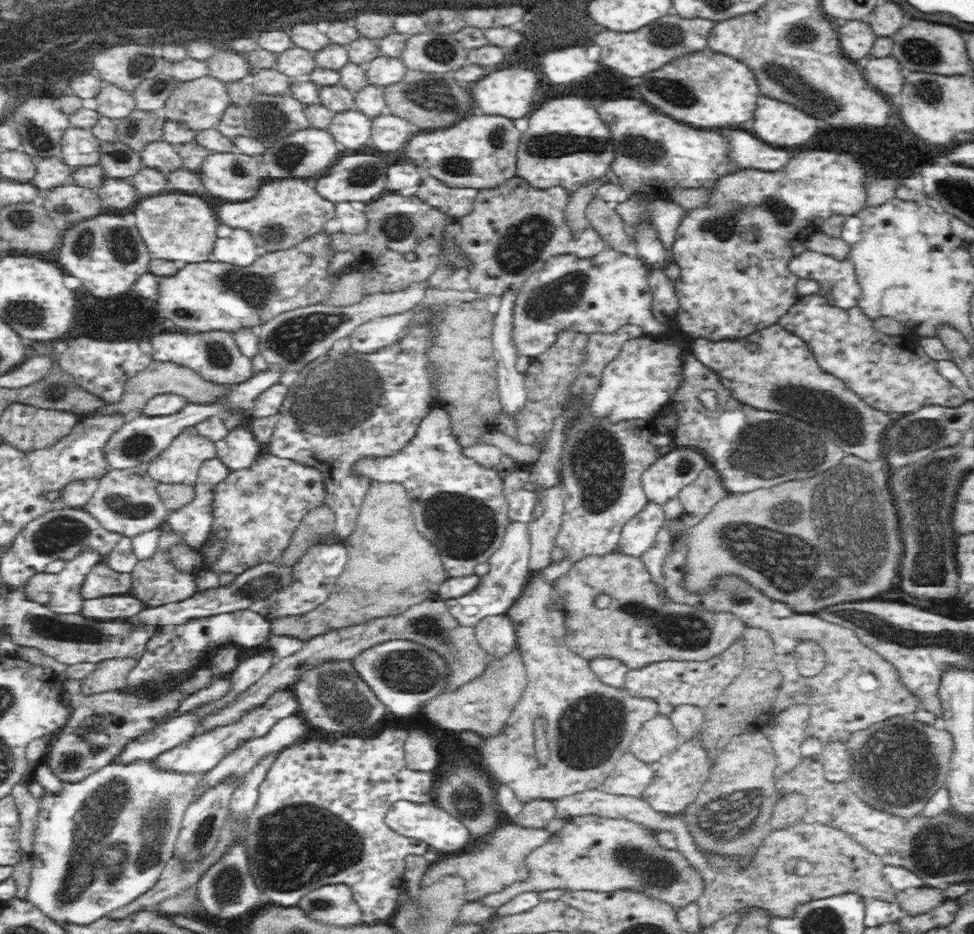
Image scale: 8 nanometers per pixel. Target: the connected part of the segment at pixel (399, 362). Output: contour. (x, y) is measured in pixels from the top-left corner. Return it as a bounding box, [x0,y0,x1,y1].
[269,327,430,537]

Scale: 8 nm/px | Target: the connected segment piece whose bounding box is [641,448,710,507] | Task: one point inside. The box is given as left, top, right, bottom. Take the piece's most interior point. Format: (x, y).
(676, 468)

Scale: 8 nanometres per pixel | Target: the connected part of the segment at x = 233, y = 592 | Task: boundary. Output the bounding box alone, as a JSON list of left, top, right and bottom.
[116,562,296,627]

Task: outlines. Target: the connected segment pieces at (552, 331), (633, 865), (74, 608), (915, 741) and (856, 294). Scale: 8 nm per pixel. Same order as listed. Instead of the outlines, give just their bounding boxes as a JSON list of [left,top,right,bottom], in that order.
[[511,248,676,357],[482,815,702,912],[24,551,102,614],[846,715,956,822],[787,250,863,309]]

